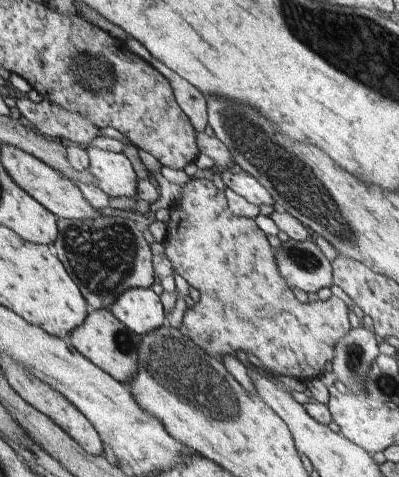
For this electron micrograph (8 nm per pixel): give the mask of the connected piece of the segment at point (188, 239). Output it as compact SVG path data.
M191 178L182 186L178 203L171 207L163 243L174 271L200 293L199 302L183 316L181 333L193 340L211 357L222 363L223 355L251 351L274 374L307 381L325 372L325 363L335 357L335 346L349 333L347 304L334 294L326 300L302 303L279 275L274 248L253 218L236 216L228 206L224 189L217 189L212 178Z

